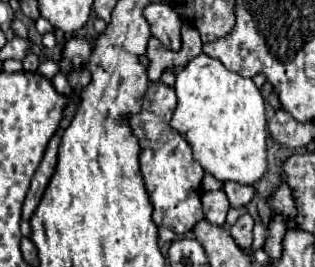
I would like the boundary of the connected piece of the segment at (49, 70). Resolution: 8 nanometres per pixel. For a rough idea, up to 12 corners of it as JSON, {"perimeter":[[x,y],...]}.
{"perimeter":[[47,58],[37,68],[45,78],[61,72],[59,60]]}

